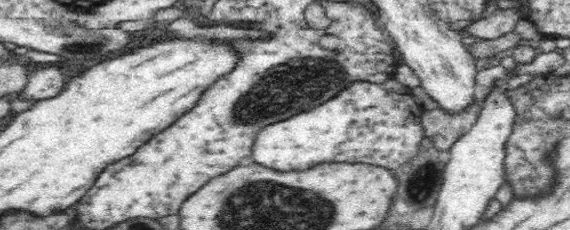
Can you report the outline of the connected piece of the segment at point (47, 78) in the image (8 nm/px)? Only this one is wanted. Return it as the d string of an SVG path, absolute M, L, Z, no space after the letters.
M44 67L30 74L27 86L20 92L23 99L42 101L56 98L66 86L64 74L56 67Z

